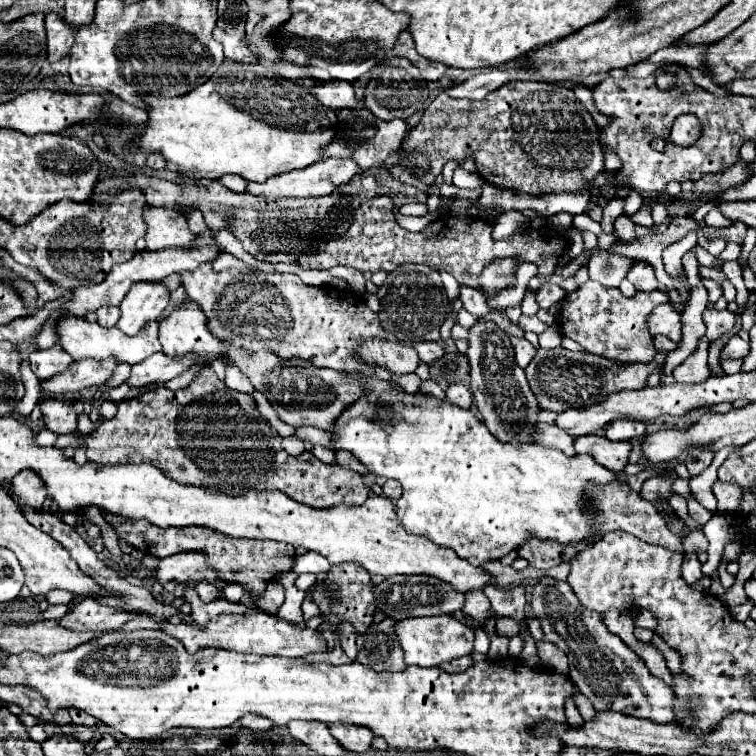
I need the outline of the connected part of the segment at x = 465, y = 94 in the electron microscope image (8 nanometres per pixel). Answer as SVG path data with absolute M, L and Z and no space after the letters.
M495 67L491 71L479 71L475 75L469 75L465 81L455 83L453 87L447 89L447 95L457 97L457 99L481 101L481 99L485 99L485 95L489 95L491 91L495 91L507 83L509 83L509 69Z

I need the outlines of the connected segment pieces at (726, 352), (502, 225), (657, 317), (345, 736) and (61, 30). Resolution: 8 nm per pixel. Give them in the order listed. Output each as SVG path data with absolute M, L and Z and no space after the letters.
M733 335L733 337L727 341L727 347L721 349L719 361L725 361L725 359L739 359L739 357L745 357L747 353L749 353L749 343L743 341L739 335Z
M507 211L507 213L501 213L493 223L492 236L499 240L513 233L519 233L521 229L527 229L527 227L529 227L529 219L523 213Z
M671 301L661 305L661 313L649 315L649 331L667 335L669 339L673 339L673 343L681 341L681 317L677 317Z
M333 723L329 725L335 739L347 749L347 751L367 751L373 741L373 731L361 725L345 725L345 723Z
M49 13L45 17L45 29L47 29L49 61L59 61L61 57L69 55L71 45L75 41L75 29L63 19L63 15Z

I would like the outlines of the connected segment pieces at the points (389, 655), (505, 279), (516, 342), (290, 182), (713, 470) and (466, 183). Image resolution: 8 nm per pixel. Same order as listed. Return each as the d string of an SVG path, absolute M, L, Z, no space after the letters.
M393 619L371 623L369 629L357 637L357 661L373 671L403 671L403 651L393 635Z
M505 257L485 265L483 273L479 273L479 291L487 301L499 295L499 289L507 289L507 285L513 283L517 263L517 257Z
M511 337L511 345L515 349L515 361L525 369L535 355L535 347L525 337Z
M323 159L305 169L273 175L265 183L249 183L247 193L253 197L263 197L267 201L277 201L285 197L321 197L333 193L335 187L351 181L351 177L355 175L357 175L357 165L353 163L353 159Z
M727 446L721 451L714 453L714 458L711 465L697 477L691 477L689 479L689 487L691 487L691 493L693 497L703 505L706 509L709 509L711 513L717 513L717 499L713 494L713 485L717 481L717 469L719 465L727 459L731 451L734 451L734 447Z
M458 166L454 171L454 185L462 189L475 189L483 184L483 179L477 173L469 173Z

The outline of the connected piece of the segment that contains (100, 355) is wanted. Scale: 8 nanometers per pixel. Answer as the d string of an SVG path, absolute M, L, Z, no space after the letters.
M63 313L57 321L55 321L55 333L57 333L57 343L63 351L67 351L73 359L107 359L107 357L115 357L119 363L141 363L145 361L149 355L153 355L155 351L161 351L161 343L157 339L157 321L151 321L145 325L145 329L139 331L139 335L135 337L127 337L125 333L121 333L117 327L113 329L105 329L97 323L89 323L85 317L77 317L71 313Z

